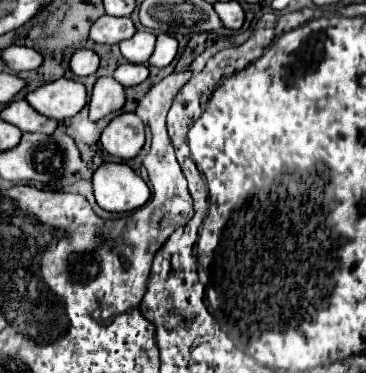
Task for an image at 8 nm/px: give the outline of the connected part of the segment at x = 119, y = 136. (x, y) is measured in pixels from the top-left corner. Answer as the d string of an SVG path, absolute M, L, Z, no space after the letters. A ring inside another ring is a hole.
M119 114L103 130L101 144L111 156L131 160L145 146L145 124L137 114Z

